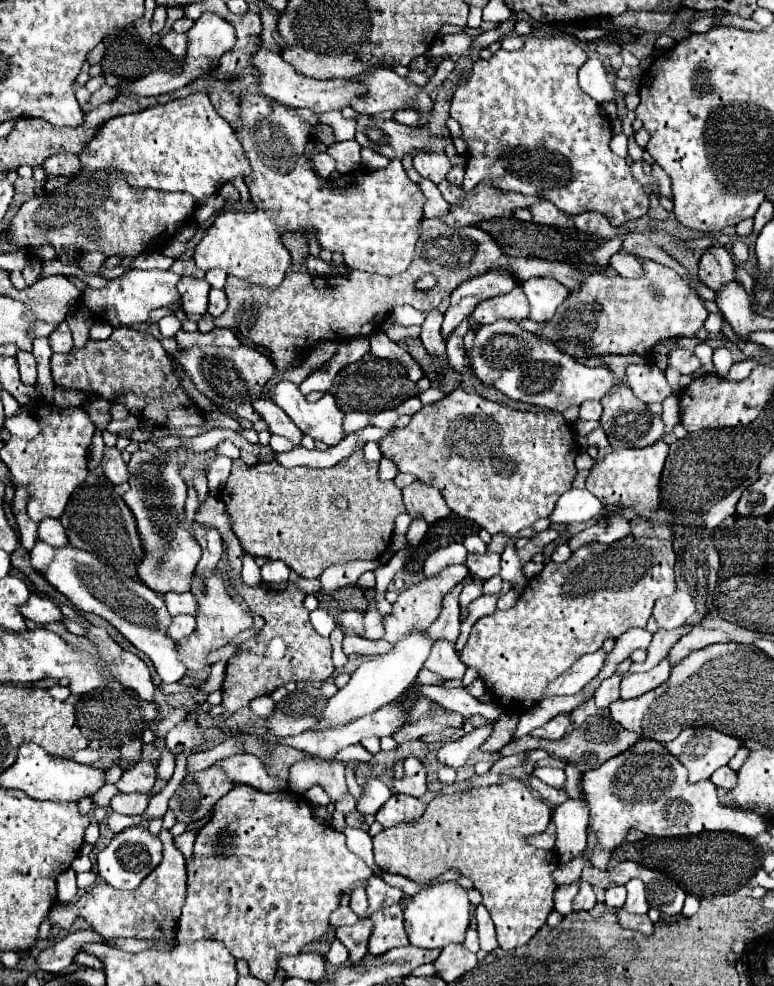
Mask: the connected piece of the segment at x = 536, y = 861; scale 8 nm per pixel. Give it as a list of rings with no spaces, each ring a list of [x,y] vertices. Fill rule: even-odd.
[[[510,780],[510,782],[502,784],[502,786],[486,786],[486,788],[476,788],[476,790],[468,790],[468,792],[438,794],[438,796],[428,804],[426,814],[424,814],[422,820],[418,820],[418,824],[398,824],[398,828],[386,828],[386,830],[382,830],[378,836],[374,836],[374,860],[376,860],[376,864],[378,864],[380,868],[388,870],[390,874],[400,874],[400,876],[406,876],[406,878],[410,878],[410,880],[414,880],[414,882],[430,882],[430,880],[438,878],[440,874],[444,874],[444,872],[448,872],[448,870],[454,868],[456,872],[460,872],[462,876],[466,876],[468,880],[472,880],[474,888],[482,894],[482,904],[488,908],[488,912],[490,912],[490,916],[492,916],[492,922],[494,922],[494,926],[496,926],[496,934],[498,934],[500,948],[512,950],[512,948],[518,948],[518,946],[526,944],[526,942],[546,924],[546,918],[548,918],[548,914],[550,914],[552,908],[554,908],[552,896],[554,896],[554,890],[556,890],[556,882],[554,882],[554,878],[552,878],[552,872],[558,868],[558,856],[556,856],[554,852],[550,852],[550,850],[540,850],[540,848],[534,848],[534,846],[530,846],[530,844],[524,842],[524,836],[542,834],[542,832],[546,830],[546,826],[548,826],[548,822],[550,822],[550,812],[552,812],[550,806],[548,806],[542,798],[534,796],[532,790],[530,790],[526,784],[522,784],[520,780]]]

